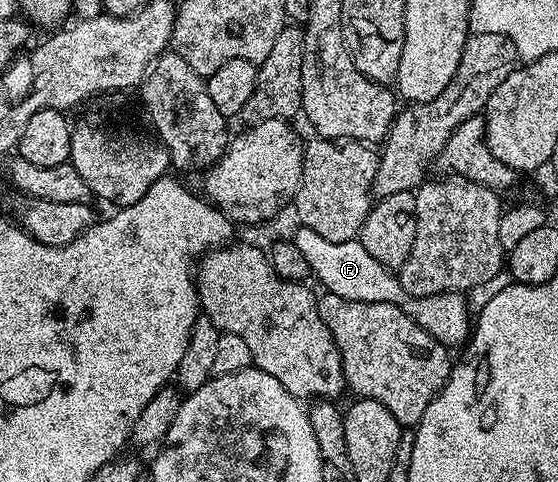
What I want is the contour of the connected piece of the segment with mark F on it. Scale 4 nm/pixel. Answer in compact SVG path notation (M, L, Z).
M303 226L297 227L296 236L294 235L294 243L298 246L298 250L302 253L302 258L306 258L306 262L310 266L312 276L320 279L321 289L324 292L333 292L342 298L350 298L354 302L382 302L383 304L400 305L400 296L406 295L407 291L402 286L399 275L393 269L382 266L382 262L378 262L378 258L373 258L366 246L360 244L359 239L347 240L346 242L330 242L330 238L322 238L322 234L310 230Z

